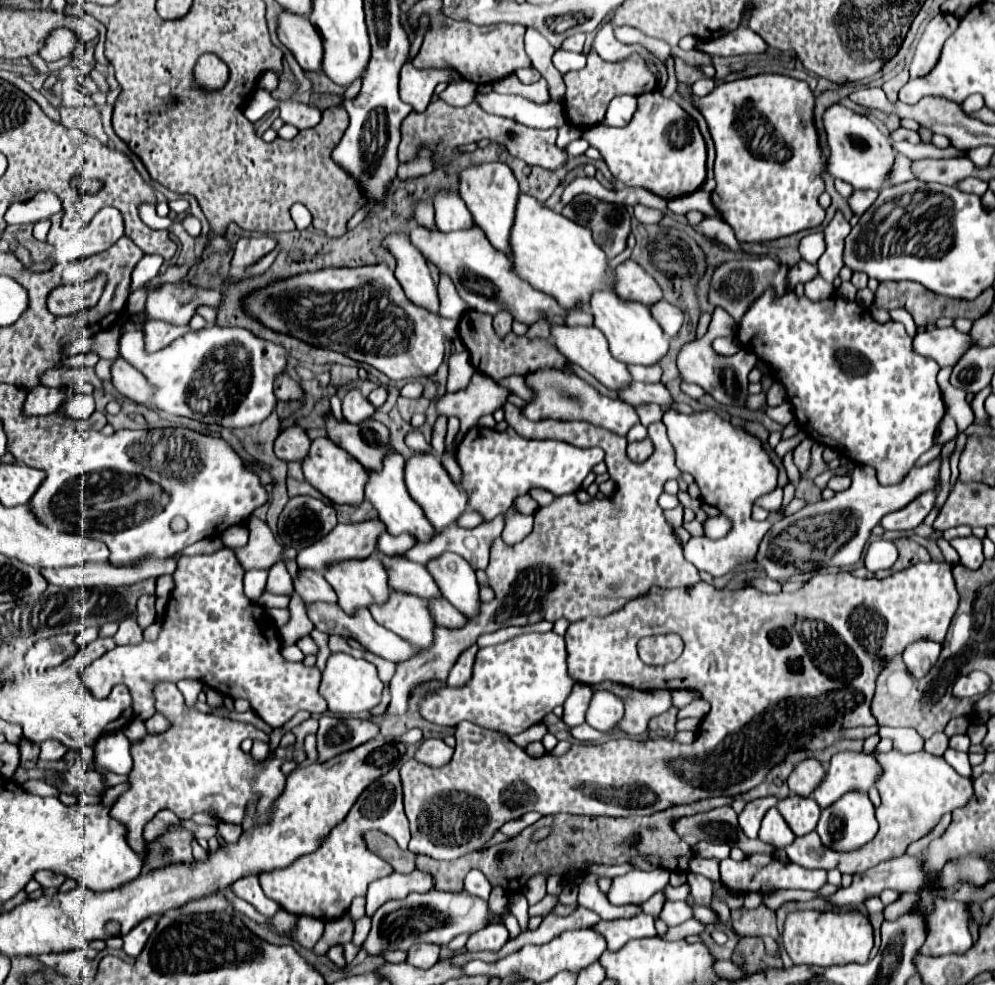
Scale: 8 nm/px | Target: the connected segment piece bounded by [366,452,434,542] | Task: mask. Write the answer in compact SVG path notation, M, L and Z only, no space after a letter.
M398 452L386 454L386 462L382 462L382 470L368 470L366 482L366 498L376 506L378 518L386 524L390 534L412 534L418 542L430 542L434 536L434 528L430 526L428 518L424 516L422 508L410 498L406 484L404 484L404 458Z

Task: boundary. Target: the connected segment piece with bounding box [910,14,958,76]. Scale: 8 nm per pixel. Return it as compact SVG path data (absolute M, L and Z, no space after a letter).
M938 14L928 22L928 26L918 42L916 56L910 66L910 76L930 74L930 70L936 66L936 62L940 58L946 38L952 36L956 28L958 28L958 18L954 14Z

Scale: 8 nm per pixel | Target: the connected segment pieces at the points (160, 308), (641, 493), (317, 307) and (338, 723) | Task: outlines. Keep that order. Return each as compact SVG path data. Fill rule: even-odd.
M190 282L164 284L146 296L146 314L152 320L174 322L176 326L188 324L196 308L208 306L218 310L222 304L222 290L200 288Z
M512 402L504 406L506 422L524 438L554 438L562 442L570 442L574 446L598 446L605 453L604 462L610 478L616 483L616 494L602 500L592 500L590 504L578 504L576 496L560 496L554 498L552 504L542 506L534 512L534 528L532 532L518 544L506 546L502 538L498 538L490 548L490 562L486 568L488 584L494 590L494 600L482 602L482 610L478 618L468 618L466 626L462 630L442 630L440 626L434 628L434 646L430 650L422 650L418 658L410 658L410 662L398 662L396 674L390 682L390 694L392 702L388 710L392 714L404 714L406 702L410 690L424 682L424 680L442 680L446 682L446 676L450 668L454 666L456 658L462 650L476 644L476 638L486 632L494 632L506 626L526 626L540 620L556 622L558 618L568 618L570 622L582 620L586 616L594 614L610 614L618 608L622 608L628 600L636 598L638 594L646 594L650 586L690 586L700 580L696 566L692 566L684 554L682 546L676 542L672 528L666 524L662 516L662 508L658 506L658 498L664 492L664 482L670 478L678 478L680 470L674 464L674 446L668 440L666 426L662 422L654 422L648 426L648 438L654 444L654 454L642 462L634 464L626 458L626 438L620 438L604 428L596 428L590 422L564 422L564 420L540 420L532 422L528 420Z
M386 264L360 266L360 268L326 268L272 282L270 286L246 298L246 310L256 316L264 326L290 334L314 346L324 346L350 356L352 360L366 362L384 372L390 380L432 376L444 360L444 336L456 336L456 322L446 320L430 310L406 302L404 290Z
M322 716L318 732L318 762L326 762L342 752L348 752L380 734L380 728L372 720Z

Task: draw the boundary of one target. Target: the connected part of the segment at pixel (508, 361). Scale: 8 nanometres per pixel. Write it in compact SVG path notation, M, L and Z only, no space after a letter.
M466 310L458 322L458 334L470 352L472 366L496 382L500 382L502 378L508 378L512 374L526 376L534 370L542 370L546 366L572 372L568 366L568 360L546 338L516 336L514 332L506 334L506 338L498 338L498 334L492 328L492 316L490 314L478 314L476 310Z

